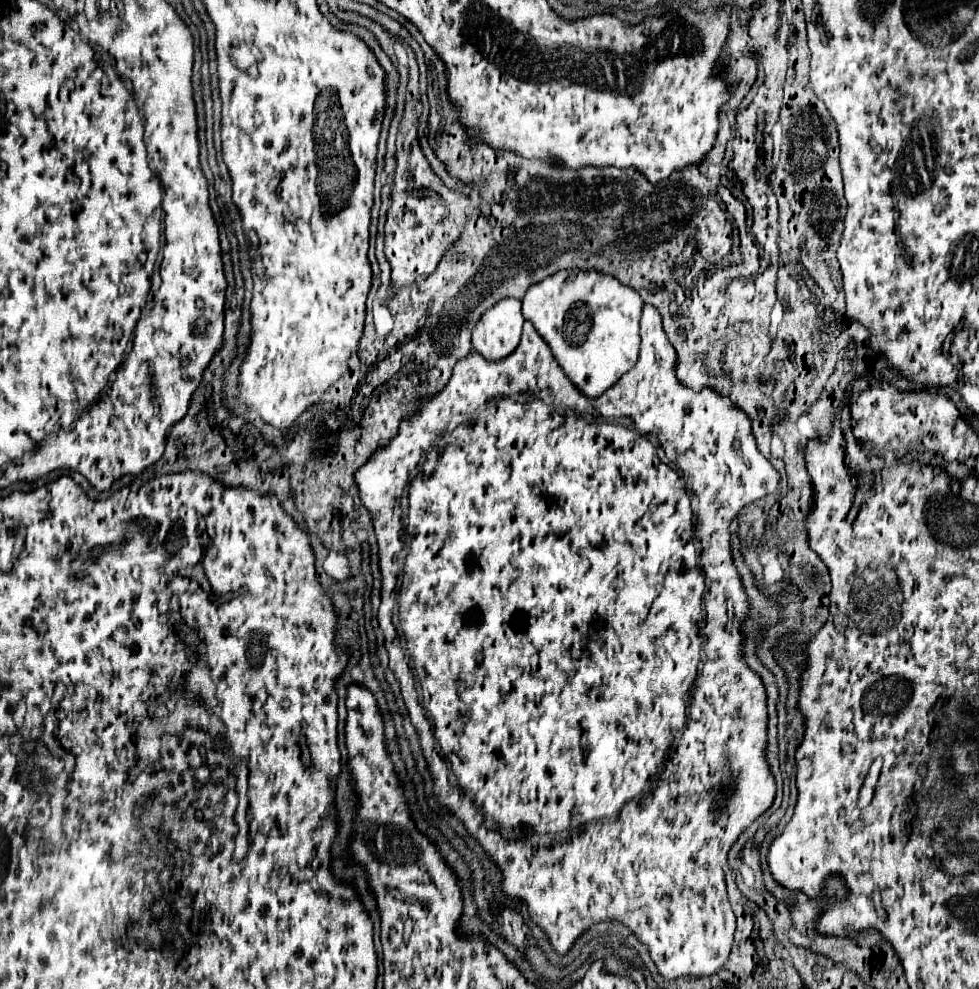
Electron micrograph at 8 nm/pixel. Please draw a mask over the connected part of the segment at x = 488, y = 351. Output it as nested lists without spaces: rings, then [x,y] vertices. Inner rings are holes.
[[[503,298],[493,304],[473,328],[473,348],[489,360],[501,360],[509,356],[519,340],[523,328],[521,300]]]

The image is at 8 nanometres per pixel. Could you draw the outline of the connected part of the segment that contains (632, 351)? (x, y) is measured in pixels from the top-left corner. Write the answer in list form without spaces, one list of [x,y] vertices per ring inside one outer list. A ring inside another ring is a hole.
[[[561,270],[531,286],[523,298],[525,320],[533,322],[567,378],[585,396],[601,396],[635,366],[641,308],[637,290],[597,270]]]

